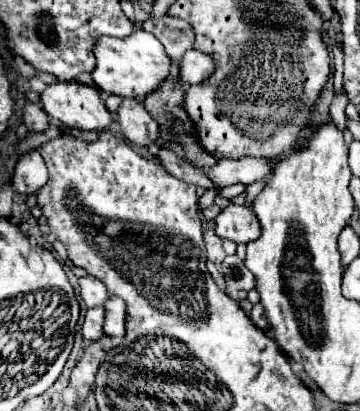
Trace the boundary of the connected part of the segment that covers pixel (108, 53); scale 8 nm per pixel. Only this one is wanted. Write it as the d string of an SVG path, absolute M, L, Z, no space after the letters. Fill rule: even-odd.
M143 29L135 31L127 39L99 39L99 45L95 45L95 59L97 65L93 71L93 81L101 91L119 97L143 99L157 91L171 71L171 57L167 55L163 43Z

